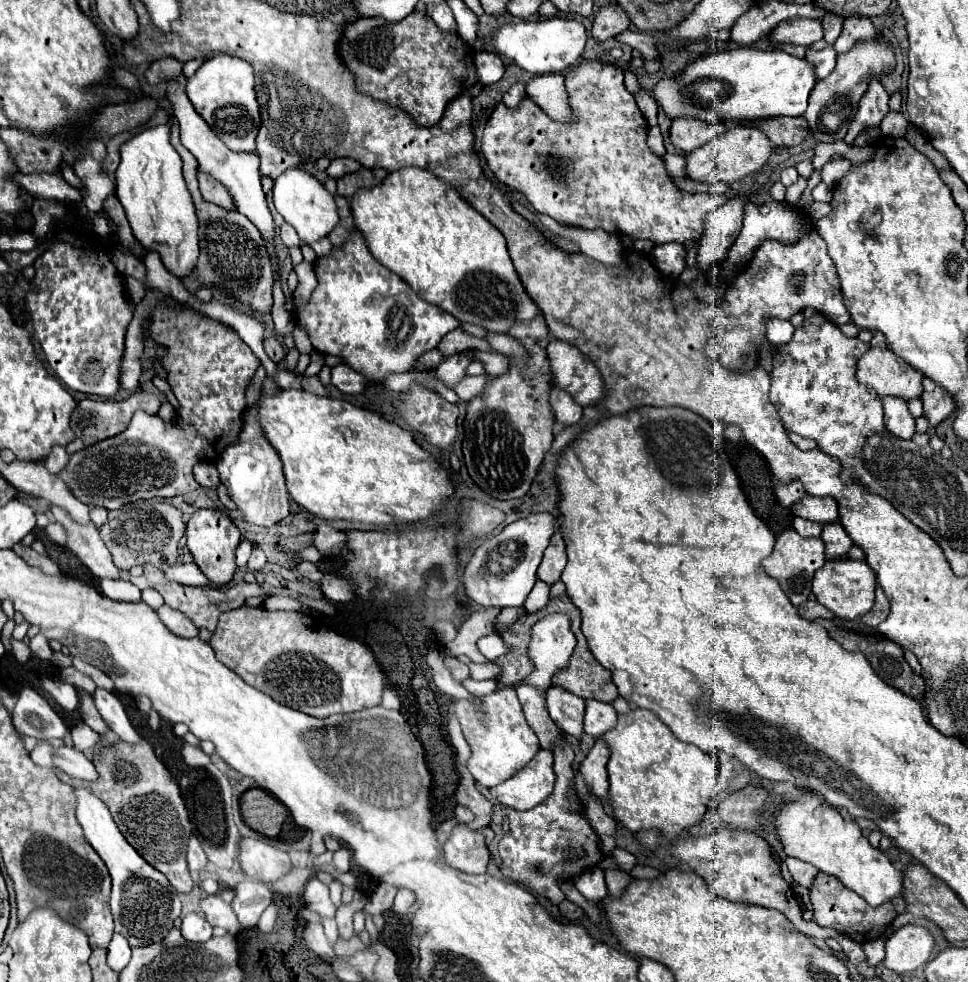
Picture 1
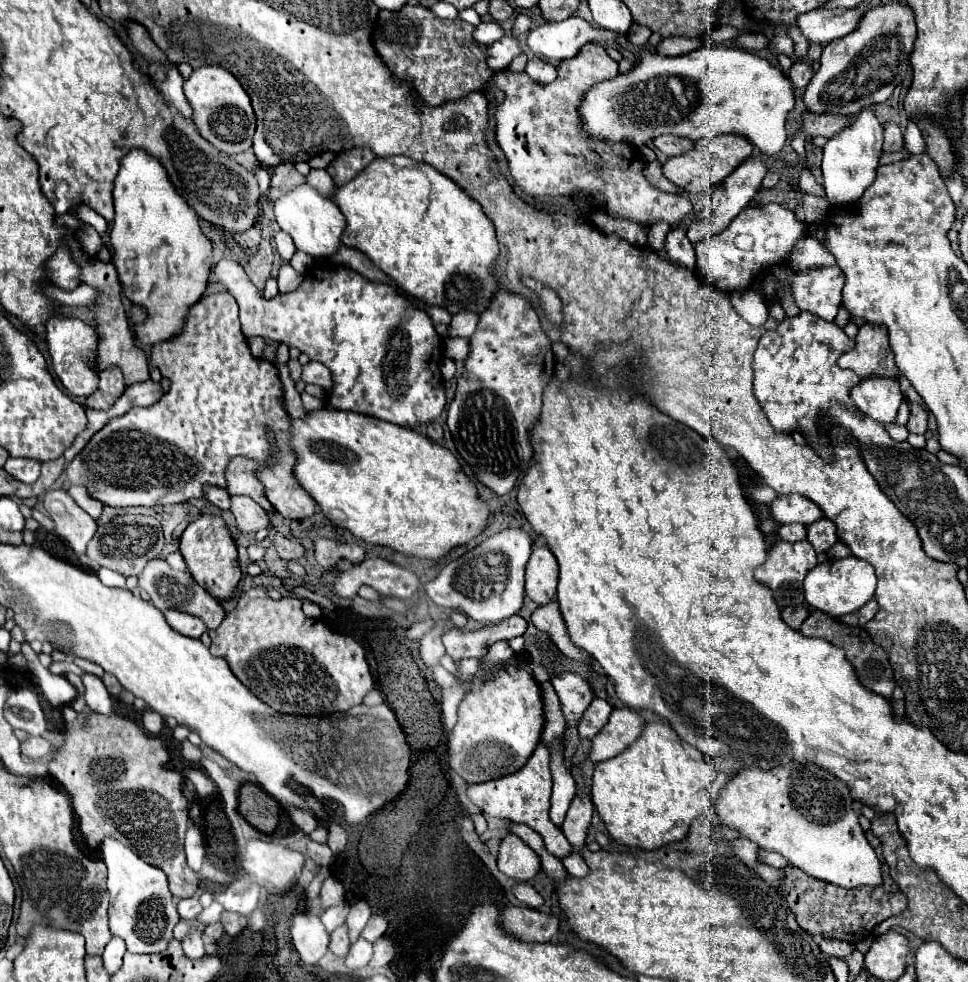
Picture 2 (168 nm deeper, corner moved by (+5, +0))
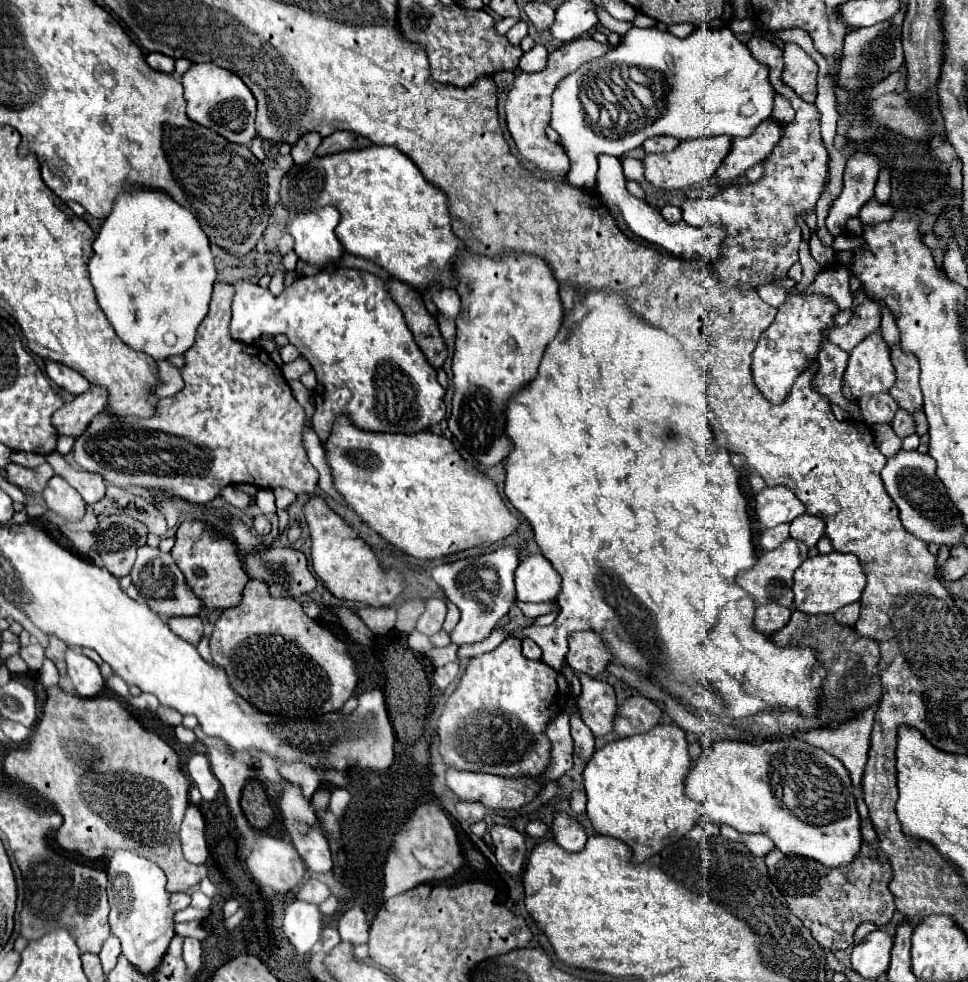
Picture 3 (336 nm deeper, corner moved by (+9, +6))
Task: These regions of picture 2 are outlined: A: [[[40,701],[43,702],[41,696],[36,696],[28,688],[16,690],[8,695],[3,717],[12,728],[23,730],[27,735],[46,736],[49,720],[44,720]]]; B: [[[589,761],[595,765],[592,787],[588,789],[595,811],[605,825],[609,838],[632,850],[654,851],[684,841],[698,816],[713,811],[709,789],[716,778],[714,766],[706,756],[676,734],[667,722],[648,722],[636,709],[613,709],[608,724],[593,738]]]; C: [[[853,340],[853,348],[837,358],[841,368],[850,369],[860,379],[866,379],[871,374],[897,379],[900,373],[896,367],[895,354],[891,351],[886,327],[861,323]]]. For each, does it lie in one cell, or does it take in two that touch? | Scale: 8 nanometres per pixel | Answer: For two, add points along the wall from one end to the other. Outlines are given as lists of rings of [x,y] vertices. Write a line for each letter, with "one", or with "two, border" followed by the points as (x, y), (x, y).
A: one
B: two, border (647, 723), (642, 728), (641, 733), (624, 749), (595, 765)
C: one

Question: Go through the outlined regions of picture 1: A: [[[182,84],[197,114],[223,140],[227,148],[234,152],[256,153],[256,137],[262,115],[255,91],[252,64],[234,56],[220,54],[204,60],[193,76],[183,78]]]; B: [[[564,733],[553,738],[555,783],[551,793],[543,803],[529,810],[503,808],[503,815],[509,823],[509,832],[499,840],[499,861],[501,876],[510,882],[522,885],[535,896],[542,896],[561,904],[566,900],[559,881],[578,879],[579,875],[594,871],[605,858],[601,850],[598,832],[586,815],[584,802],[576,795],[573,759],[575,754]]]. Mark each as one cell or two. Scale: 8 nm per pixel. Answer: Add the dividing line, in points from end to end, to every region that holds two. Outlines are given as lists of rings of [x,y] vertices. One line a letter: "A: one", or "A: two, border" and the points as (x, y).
A: one
B: one

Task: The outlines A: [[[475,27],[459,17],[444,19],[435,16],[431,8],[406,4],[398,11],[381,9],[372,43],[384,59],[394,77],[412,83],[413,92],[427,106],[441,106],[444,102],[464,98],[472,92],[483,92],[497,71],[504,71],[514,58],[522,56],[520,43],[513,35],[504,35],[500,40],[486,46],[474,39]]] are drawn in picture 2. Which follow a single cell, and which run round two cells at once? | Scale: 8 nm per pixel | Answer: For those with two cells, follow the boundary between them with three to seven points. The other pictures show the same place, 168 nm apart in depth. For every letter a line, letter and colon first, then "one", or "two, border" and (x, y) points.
A: two, border (487, 46), (486, 62), (496, 71)

